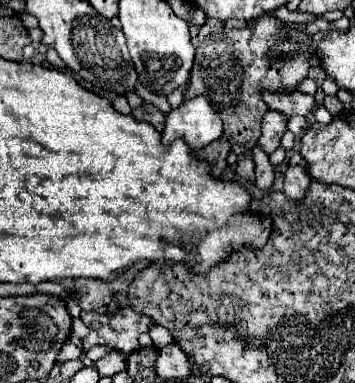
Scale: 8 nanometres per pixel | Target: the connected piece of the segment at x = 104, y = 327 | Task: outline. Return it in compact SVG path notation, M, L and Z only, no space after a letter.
M130 306L114 313L100 314L82 311L80 318L90 328L90 334L82 340L84 350L96 344L116 348L124 354L138 350L138 336L152 324L150 318L134 312Z

